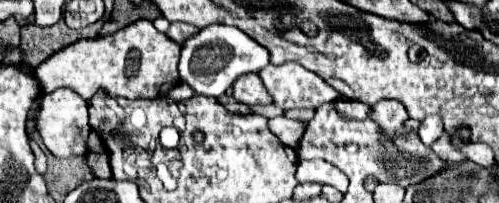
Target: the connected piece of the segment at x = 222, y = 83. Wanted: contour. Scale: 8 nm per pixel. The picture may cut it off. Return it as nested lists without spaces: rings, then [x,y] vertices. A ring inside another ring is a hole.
[[[210,25],[182,43],[180,79],[200,95],[220,97],[236,81],[236,77],[250,71],[260,71],[268,63],[268,51],[250,39],[244,31],[228,25]]]

